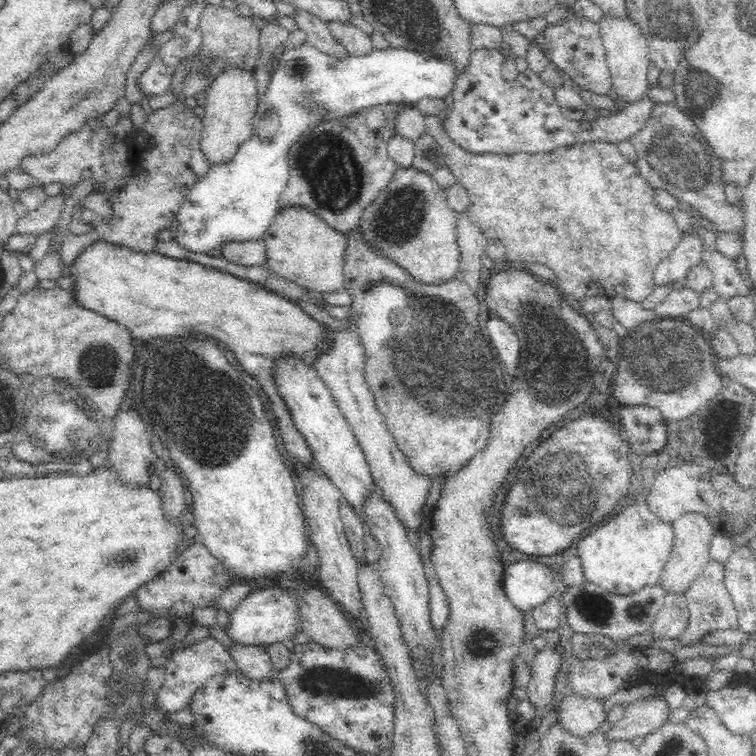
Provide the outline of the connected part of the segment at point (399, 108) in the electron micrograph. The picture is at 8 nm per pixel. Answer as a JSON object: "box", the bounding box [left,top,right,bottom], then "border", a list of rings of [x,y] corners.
{"box":[390,102,426,143],"border":[[[390,102],[390,103],[396,103],[396,116],[394,116],[394,119],[392,119],[392,123],[390,123],[390,128],[392,129],[393,134],[401,136],[406,140],[412,141],[413,143],[419,141],[420,138],[425,136],[426,134],[425,114],[423,112],[420,112],[416,108],[416,106],[414,106],[412,103],[408,102]]]}

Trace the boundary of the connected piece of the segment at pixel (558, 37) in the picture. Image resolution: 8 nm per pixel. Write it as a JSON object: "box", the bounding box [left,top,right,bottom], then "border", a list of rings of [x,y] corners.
{"box":[541,14,612,93],"border":[[[573,14],[563,23],[548,25],[541,40],[547,43],[544,51],[549,55],[550,62],[569,74],[575,88],[595,93],[607,93],[608,88],[612,88],[611,72],[606,62],[606,49],[598,23],[591,22],[582,15]]]}

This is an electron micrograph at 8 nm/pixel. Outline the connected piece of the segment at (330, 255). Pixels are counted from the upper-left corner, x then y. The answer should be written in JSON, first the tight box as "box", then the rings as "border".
{"box":[262,208,349,295],"border":[[[287,208],[287,211],[274,217],[262,238],[267,246],[267,267],[318,295],[345,291],[344,267],[349,247],[348,236],[348,233],[330,228],[306,209]]]}

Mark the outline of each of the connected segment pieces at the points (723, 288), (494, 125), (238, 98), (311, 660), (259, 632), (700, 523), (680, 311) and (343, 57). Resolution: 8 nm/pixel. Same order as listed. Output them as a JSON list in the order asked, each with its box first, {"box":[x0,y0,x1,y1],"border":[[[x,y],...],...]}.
[{"box":[698,226,748,299],"border":[[[700,226],[698,229],[704,239],[702,261],[713,272],[713,289],[719,296],[728,299],[733,296],[747,296],[748,285],[736,270],[733,259],[720,254],[716,248],[717,233]]]},{"box":[443,49,660,155],"border":[[[473,49],[464,64],[464,70],[457,74],[455,85],[451,90],[453,104],[446,110],[443,127],[446,129],[450,141],[456,146],[472,154],[492,153],[497,155],[514,154],[514,152],[548,152],[556,146],[582,143],[590,140],[607,140],[616,143],[626,140],[634,132],[638,132],[645,122],[652,116],[656,105],[660,102],[645,95],[632,103],[625,102],[624,108],[608,116],[596,115],[592,120],[568,120],[559,110],[552,87],[540,80],[538,75],[527,68],[520,72],[514,80],[506,80],[501,75],[500,53],[496,49]]]},{"box":[200,66,257,166],"border":[[[226,66],[205,90],[204,116],[200,136],[200,151],[210,166],[229,163],[237,150],[251,139],[253,118],[257,114],[256,83],[252,72]]]},{"box":[276,641,394,754],"border":[[[314,641],[296,643],[290,650],[289,664],[276,673],[285,684],[294,712],[307,716],[358,752],[378,754],[380,747],[392,748],[394,691],[374,647],[348,644],[344,648],[328,648]]]},{"box":[224,588,298,645],"border":[[[257,588],[229,612],[230,622],[224,629],[230,641],[242,645],[263,645],[280,642],[292,633],[298,632],[294,625],[294,599],[280,588]]]},{"box":[661,512,715,592],"border":[[[686,512],[678,519],[673,520],[675,539],[672,552],[664,570],[661,572],[661,583],[669,586],[671,592],[686,590],[693,580],[696,580],[711,559],[709,550],[715,534],[712,521],[700,512]]]},{"box":[652,286,700,320],"border":[[[684,286],[671,293],[652,308],[653,320],[681,318],[690,309],[700,306],[700,293]]]},{"box":[292,9,353,61],"border":[[[300,9],[292,17],[296,21],[296,27],[299,26],[299,29],[308,33],[307,42],[318,51],[336,61],[347,61],[352,57],[353,53],[334,38],[326,23]]]}]

